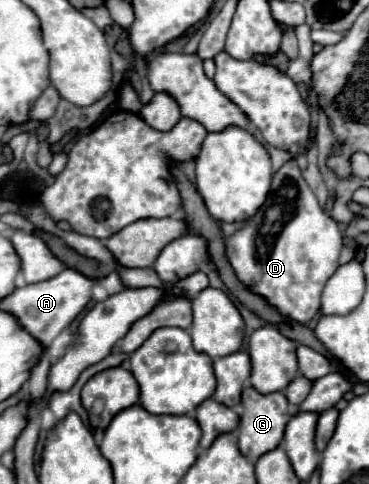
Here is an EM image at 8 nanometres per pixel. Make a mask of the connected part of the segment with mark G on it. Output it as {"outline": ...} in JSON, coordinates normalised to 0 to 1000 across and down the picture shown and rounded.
{"outline":[[[661,800],[656,841],[661,841],[661,853],[650,857],[650,878],[645,878],[645,928],[667,948],[694,952],[705,940],[726,936],[732,928],[748,928],[753,915],[764,911],[770,882],[786,866],[786,845],[791,841],[775,829],[770,812],[710,816],[688,800]]]}

